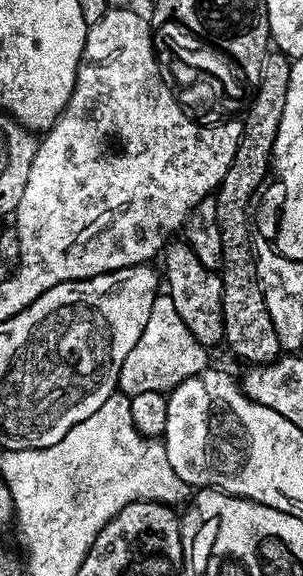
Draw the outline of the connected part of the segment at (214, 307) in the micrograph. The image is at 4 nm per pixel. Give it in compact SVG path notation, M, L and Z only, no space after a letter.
M171 242L164 249L166 272L164 268L164 288L172 298L176 311L180 314L193 338L207 350L213 344L223 343L226 331L222 321L222 278L215 269L206 268L185 242Z

